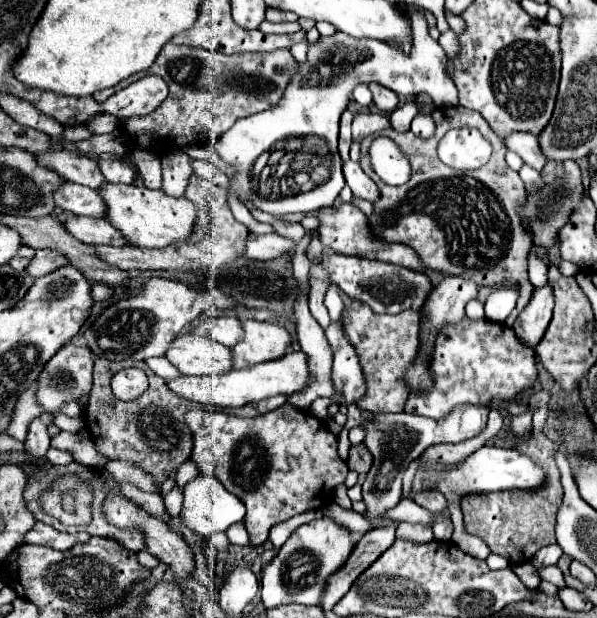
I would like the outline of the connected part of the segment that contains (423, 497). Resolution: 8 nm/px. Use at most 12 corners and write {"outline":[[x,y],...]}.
{"outline":[[434,489],[414,497],[420,507],[430,513],[446,507],[444,495]]}

